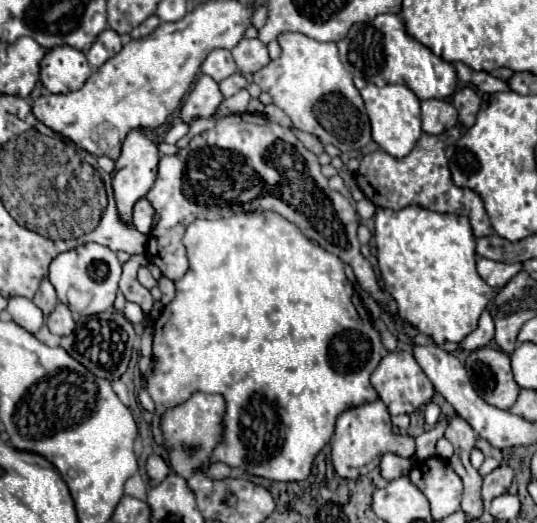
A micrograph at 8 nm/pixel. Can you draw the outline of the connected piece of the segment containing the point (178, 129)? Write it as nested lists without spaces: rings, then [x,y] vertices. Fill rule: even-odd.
[[[178,122],[178,124],[174,124],[174,126],[170,128],[170,132],[166,134],[166,138],[164,138],[164,140],[166,140],[166,142],[174,142],[174,144],[176,144],[182,136],[186,136],[186,132],[188,132],[188,130],[190,130],[190,124],[188,124],[188,122]]]

